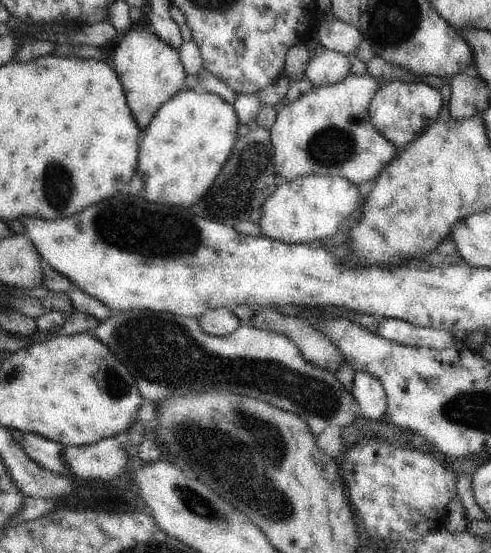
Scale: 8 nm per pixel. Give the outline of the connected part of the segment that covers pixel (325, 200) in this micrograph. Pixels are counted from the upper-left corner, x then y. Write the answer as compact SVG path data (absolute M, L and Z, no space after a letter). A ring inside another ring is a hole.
M306 176L279 183L274 193L262 204L259 226L261 235L287 244L318 245L332 237L360 201L357 186L346 178Z

